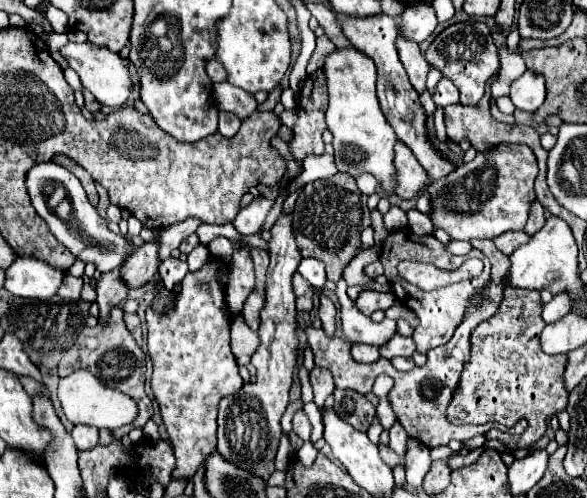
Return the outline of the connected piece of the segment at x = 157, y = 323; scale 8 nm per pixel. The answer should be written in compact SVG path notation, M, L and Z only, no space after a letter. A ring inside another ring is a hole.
M211 260L197 272L189 272L181 282L181 294L177 296L177 304L173 310L165 314L155 314L151 308L147 310L147 328L149 328L149 356L153 362L153 376L151 376L151 390L159 404L159 412L163 418L163 424L167 428L171 448L175 454L175 468L173 468L173 480L189 480L205 456L209 456L215 448L215 430L217 430L217 406L223 396L235 394L243 380L237 370L237 362L229 348L229 318L221 312L221 302L225 300L223 282L227 282L229 274L227 270L217 270L219 260Z

